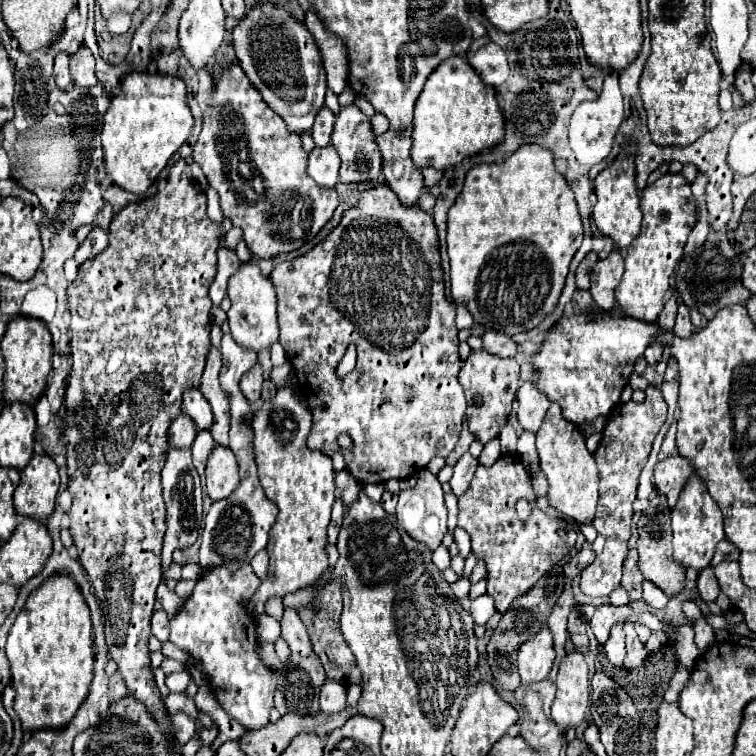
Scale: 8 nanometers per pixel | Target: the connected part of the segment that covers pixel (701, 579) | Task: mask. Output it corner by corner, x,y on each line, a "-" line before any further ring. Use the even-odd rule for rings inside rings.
704,568
704,572
698,574
698,592
702,596
704,602
714,602
720,588
718,588
718,582
716,582
716,576
714,576
714,568

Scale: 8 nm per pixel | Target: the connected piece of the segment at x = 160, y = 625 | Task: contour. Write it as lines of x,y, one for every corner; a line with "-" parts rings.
154,612
150,624
152,624
152,634
154,634
160,642
166,642
166,640
168,640
168,632
170,632
166,612

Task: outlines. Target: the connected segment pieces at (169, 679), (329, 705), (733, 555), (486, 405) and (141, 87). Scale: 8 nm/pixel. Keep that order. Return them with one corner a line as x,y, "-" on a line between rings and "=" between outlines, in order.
187,671
175,672
166,676
166,686
172,692
186,692
190,682
192,682
192,676
=
326,680
320,692
320,710
326,714
336,714
348,708
346,702
346,686
340,682
=
722,540
722,542
716,546
716,554
714,554
714,558
722,558
722,560
738,560
738,558
740,558
738,552
740,552
740,550
738,550
732,542
=
478,350
466,358
458,378
468,402
468,428
482,444
486,444
492,438
496,438
508,422
512,400
516,398
516,390
520,386
520,366
514,360
500,360
498,356
488,354
486,350
=
130,72
122,80
122,92
112,98
102,128
104,164
114,184
132,194
142,194
150,188
194,128
186,96
186,84
176,76

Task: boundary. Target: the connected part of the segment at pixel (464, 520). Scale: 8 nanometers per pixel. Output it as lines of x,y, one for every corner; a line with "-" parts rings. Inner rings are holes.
502,456
492,468
478,466
468,492
458,498
458,526
470,534
474,556
486,564
486,594
494,598
494,606
500,614
504,614
518,596
524,596
546,570
558,564
576,542
576,530
570,524
550,518
536,506
532,506
528,520
518,520
514,506
520,498
536,504
530,474
524,464
512,456
-
562,526
566,526
564,538
556,534

